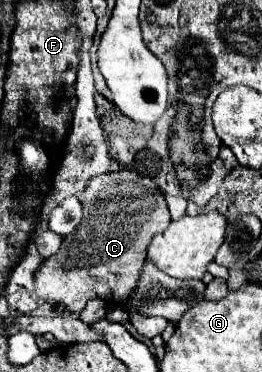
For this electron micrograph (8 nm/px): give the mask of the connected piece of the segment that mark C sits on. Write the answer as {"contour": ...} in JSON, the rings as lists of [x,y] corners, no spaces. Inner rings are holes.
{"contour":[[[121,169],[117,173],[105,173],[93,177],[85,191],[79,195],[83,205],[83,219],[73,233],[63,237],[63,243],[55,255],[45,259],[35,273],[35,291],[33,297],[51,305],[65,305],[71,313],[81,313],[85,303],[91,299],[113,301],[127,311],[131,293],[137,289],[139,277],[145,265],[145,249],[149,247],[155,233],[163,231],[169,223],[169,209],[159,187],[149,177],[139,177],[135,171]]]}

